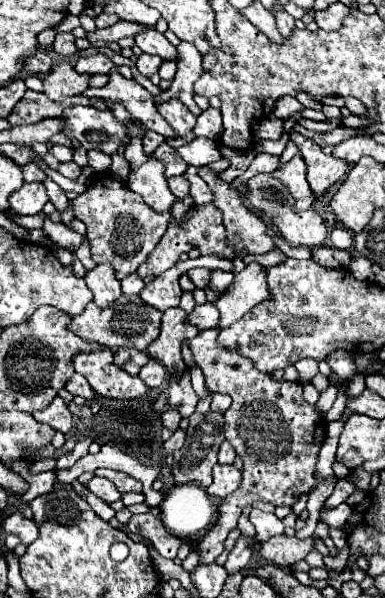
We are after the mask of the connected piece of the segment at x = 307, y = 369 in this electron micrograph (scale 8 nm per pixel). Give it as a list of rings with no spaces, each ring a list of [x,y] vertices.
[[[313,358],[299,360],[299,362],[295,364],[295,368],[297,368],[297,372],[299,372],[299,382],[301,382],[301,384],[309,384],[309,382],[319,374],[319,370],[317,370],[317,360],[313,360]]]

